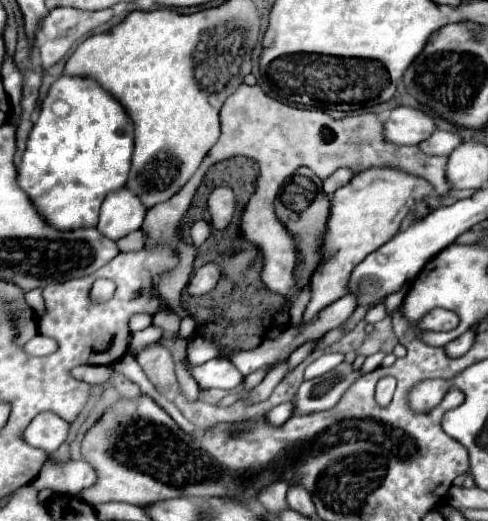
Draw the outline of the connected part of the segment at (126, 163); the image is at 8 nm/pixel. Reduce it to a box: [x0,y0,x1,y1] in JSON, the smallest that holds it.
[16,77,132,231]

